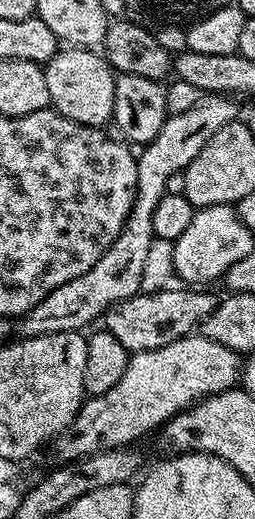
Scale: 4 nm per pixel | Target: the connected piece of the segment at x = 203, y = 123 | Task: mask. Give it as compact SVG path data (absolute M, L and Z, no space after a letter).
M209 94L201 98L193 109L175 113L165 119L163 130L159 130L159 134L155 134L153 141L144 145L137 156L137 193L129 221L115 242L111 242L109 249L101 255L99 262L87 270L87 274L79 274L79 278L71 278L71 282L63 282L63 286L51 290L47 298L43 298L16 321L16 331L22 337L81 332L93 326L88 324L96 320L98 323L110 308L141 292L143 266L154 239L151 218L155 218L155 206L159 206L159 198L170 191L169 179L172 176L180 177L195 154L199 154L199 150L211 142L212 136L232 120L238 119L237 104L233 100L236 99L225 94Z

